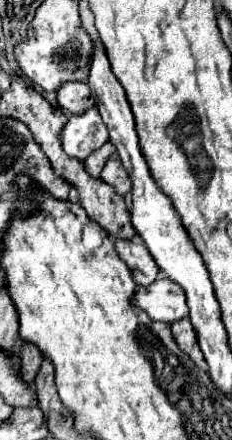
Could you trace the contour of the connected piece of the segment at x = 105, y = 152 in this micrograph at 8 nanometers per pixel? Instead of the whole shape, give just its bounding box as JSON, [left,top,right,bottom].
[83,141,115,177]

